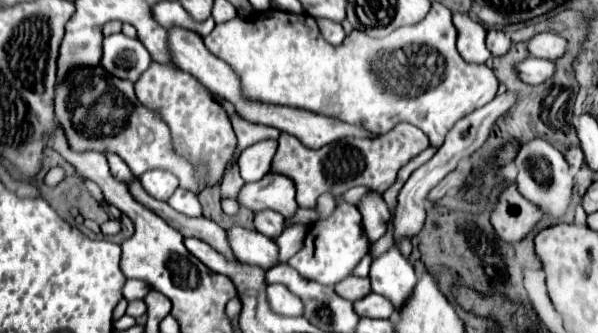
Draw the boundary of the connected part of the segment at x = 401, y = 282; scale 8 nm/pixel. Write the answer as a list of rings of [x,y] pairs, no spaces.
[[[392,247],[372,261],[370,281],[374,293],[392,299],[398,311],[400,303],[408,299],[408,291],[412,291],[412,287],[416,285],[418,275],[408,257],[404,257],[398,247]]]

